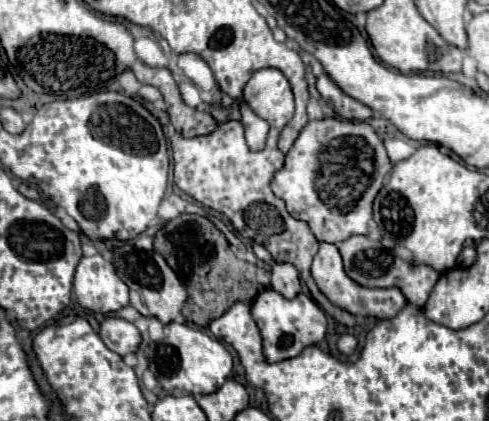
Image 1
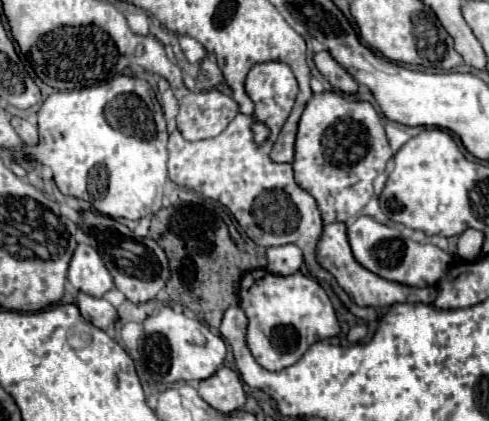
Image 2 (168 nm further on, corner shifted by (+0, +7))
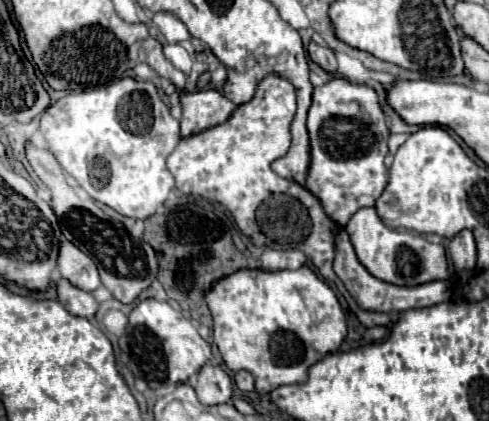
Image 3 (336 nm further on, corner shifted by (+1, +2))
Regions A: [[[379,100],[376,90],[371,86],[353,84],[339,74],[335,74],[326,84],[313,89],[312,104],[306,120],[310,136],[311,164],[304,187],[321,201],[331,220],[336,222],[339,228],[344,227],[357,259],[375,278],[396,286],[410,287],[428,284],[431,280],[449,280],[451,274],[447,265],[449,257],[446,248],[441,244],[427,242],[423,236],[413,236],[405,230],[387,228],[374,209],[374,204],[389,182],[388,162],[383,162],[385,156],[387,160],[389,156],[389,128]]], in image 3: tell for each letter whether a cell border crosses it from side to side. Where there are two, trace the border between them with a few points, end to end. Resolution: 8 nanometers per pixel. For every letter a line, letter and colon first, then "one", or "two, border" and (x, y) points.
A: two, border (373, 207), (360, 207), (343, 226)

